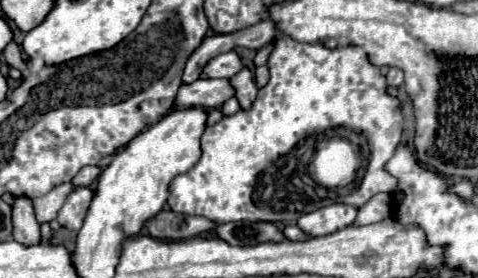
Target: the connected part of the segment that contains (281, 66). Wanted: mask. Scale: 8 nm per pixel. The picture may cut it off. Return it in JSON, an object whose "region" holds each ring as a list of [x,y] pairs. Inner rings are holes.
{"region":[[[279,37],[275,41],[275,49],[269,57],[269,71],[271,79],[265,87],[259,89],[257,99],[251,103],[249,109],[239,109],[235,115],[221,117],[219,123],[209,125],[201,137],[203,157],[195,167],[187,173],[177,175],[169,183],[169,199],[167,205],[175,213],[185,215],[201,215],[215,223],[229,223],[229,221],[269,221],[269,223],[285,223],[297,221],[301,215],[321,209],[331,203],[347,203],[353,207],[363,207],[373,195],[385,191],[397,191],[397,179],[391,177],[383,167],[393,157],[401,133],[403,133],[403,117],[401,117],[401,103],[397,97],[385,93],[385,77],[379,73],[379,67],[371,65],[367,53],[361,47],[347,47],[347,49],[327,49],[321,43],[297,43],[289,37]],[[345,127],[351,131],[361,133],[369,145],[369,163],[365,167],[365,175],[357,185],[357,191],[347,195],[337,195],[337,191],[321,191],[321,185],[311,179],[307,165],[313,153],[309,139],[325,133],[327,129]]]}

